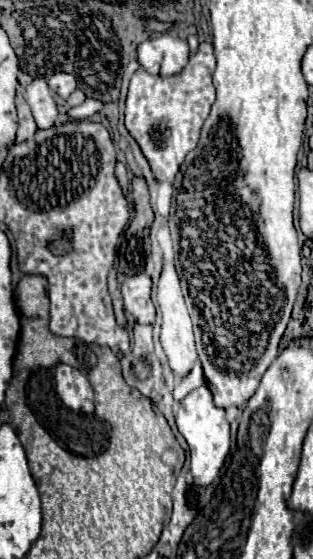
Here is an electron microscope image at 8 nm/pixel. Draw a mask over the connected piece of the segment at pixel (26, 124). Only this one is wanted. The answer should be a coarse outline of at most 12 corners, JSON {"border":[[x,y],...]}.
{"border":[[27,102],[17,104],[19,132],[17,142],[31,138],[37,124]]}

